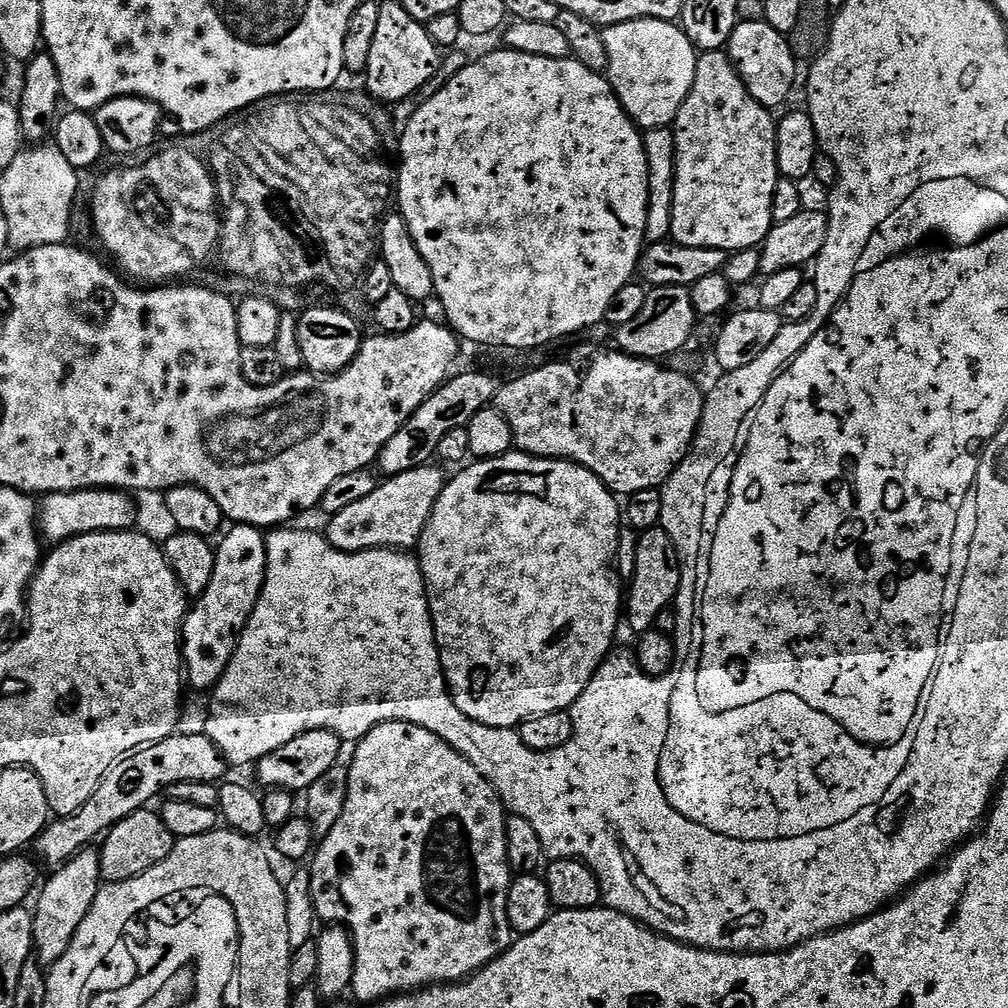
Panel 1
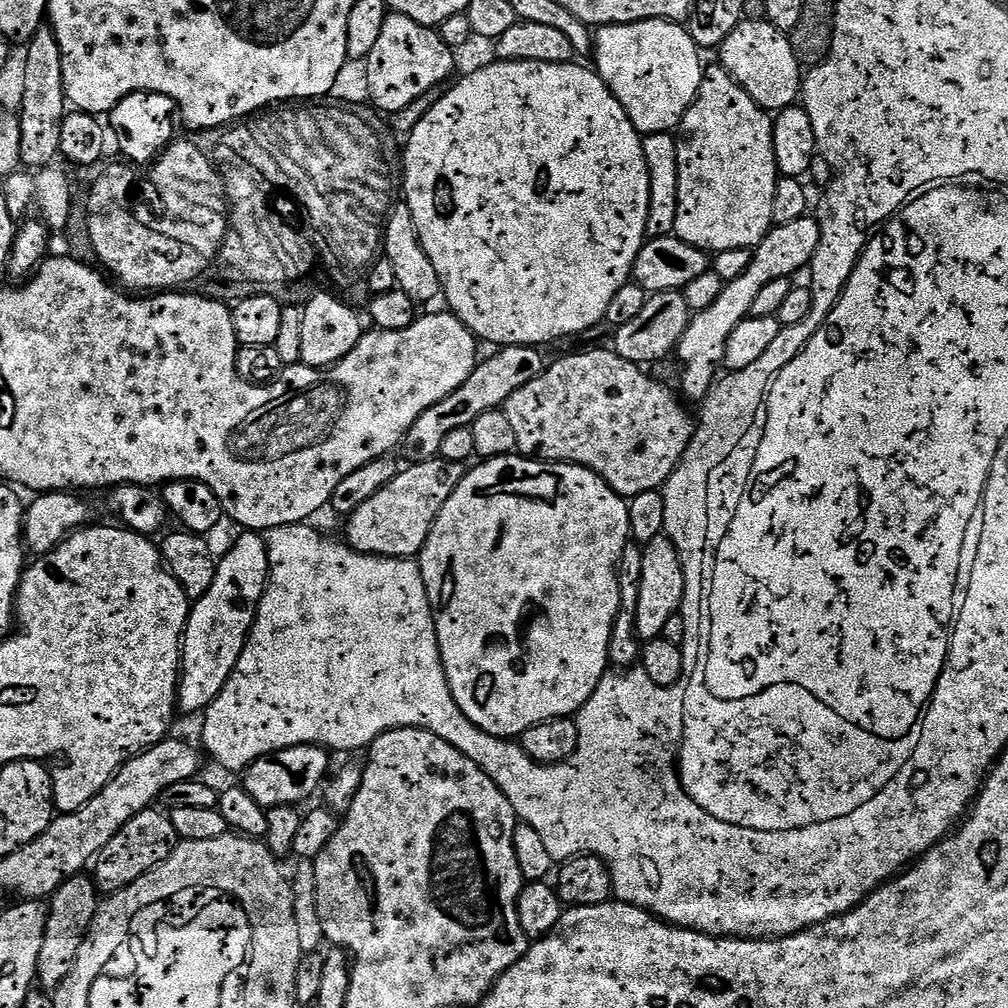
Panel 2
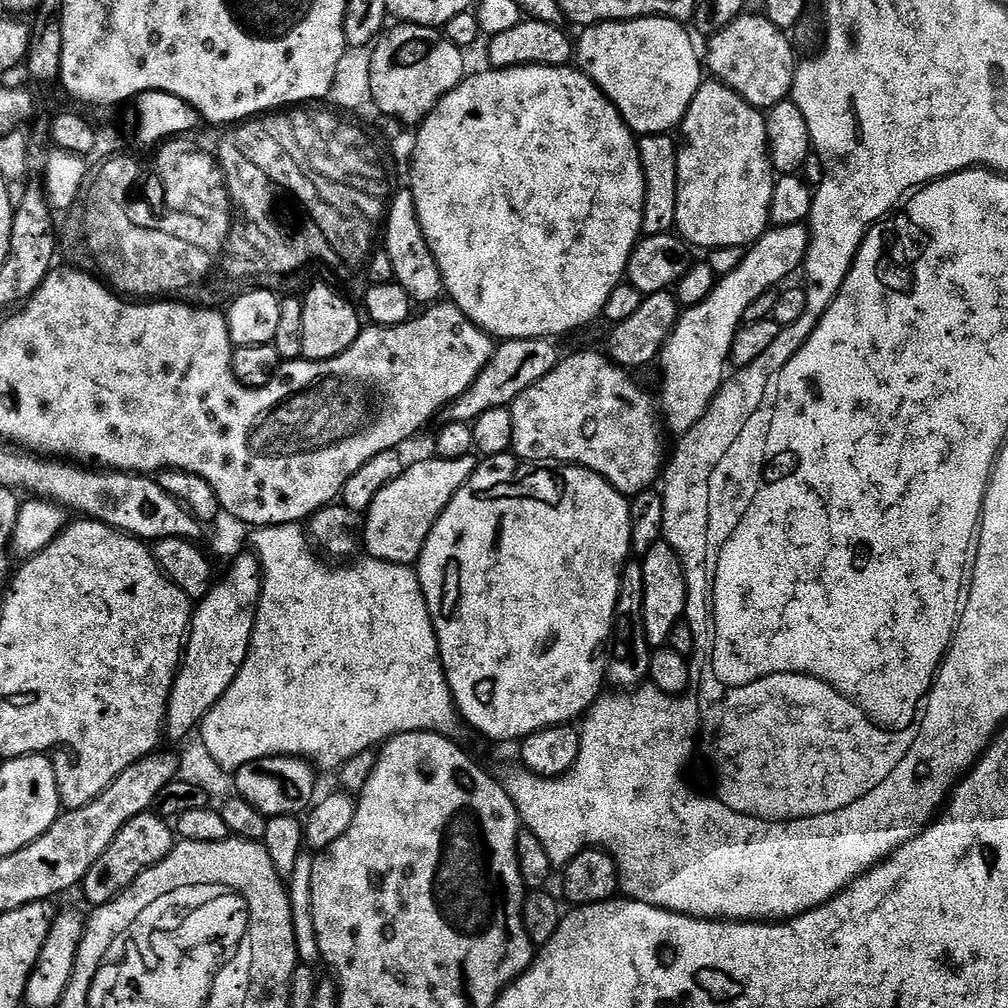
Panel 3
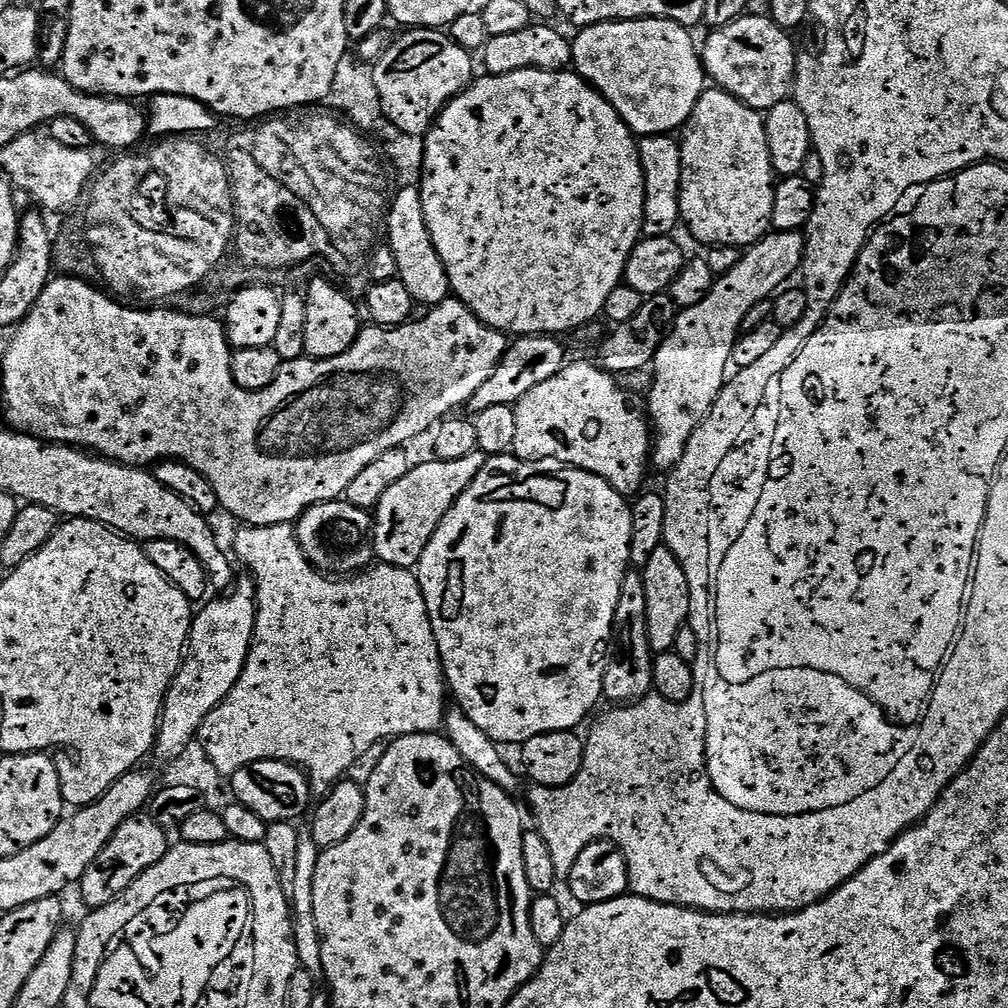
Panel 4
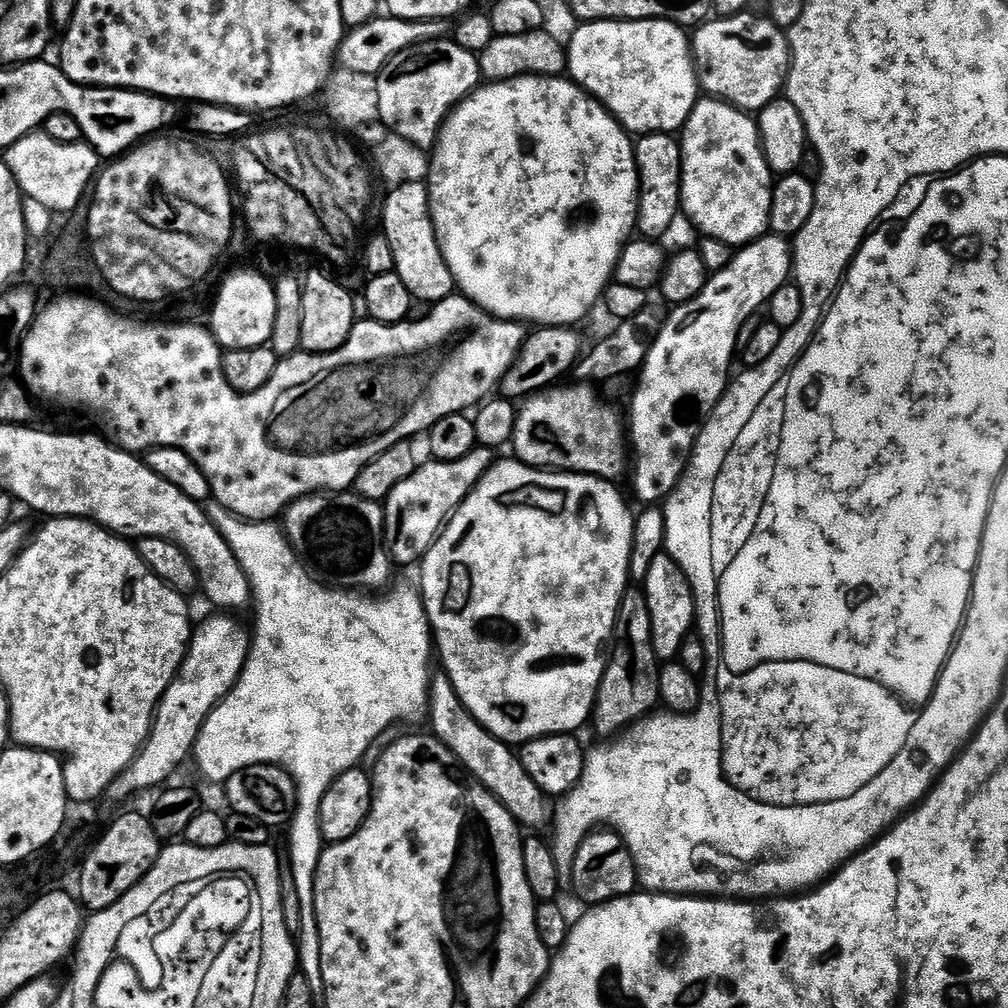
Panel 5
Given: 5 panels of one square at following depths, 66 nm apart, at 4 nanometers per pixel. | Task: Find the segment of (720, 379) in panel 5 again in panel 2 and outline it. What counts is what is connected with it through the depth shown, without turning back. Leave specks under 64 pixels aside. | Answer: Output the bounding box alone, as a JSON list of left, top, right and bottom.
[678,214,820,401]

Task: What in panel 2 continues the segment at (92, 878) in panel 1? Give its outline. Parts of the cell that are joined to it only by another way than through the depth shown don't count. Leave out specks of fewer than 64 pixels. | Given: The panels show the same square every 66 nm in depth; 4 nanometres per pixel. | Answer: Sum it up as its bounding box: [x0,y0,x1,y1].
[36,874,98,990]

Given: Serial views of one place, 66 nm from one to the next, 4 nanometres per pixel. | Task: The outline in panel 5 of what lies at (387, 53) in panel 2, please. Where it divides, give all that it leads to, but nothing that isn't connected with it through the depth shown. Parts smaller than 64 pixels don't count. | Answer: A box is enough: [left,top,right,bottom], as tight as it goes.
[374,38,481,150]

